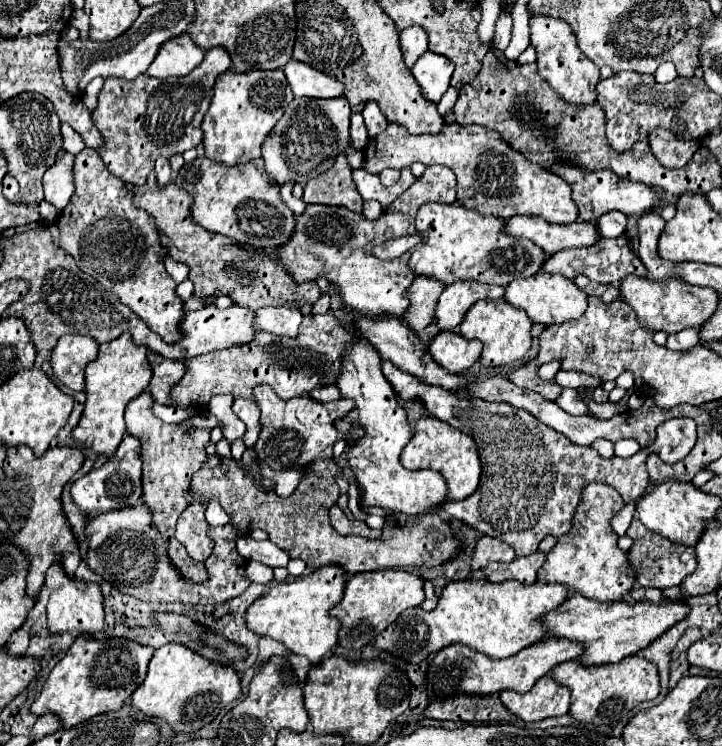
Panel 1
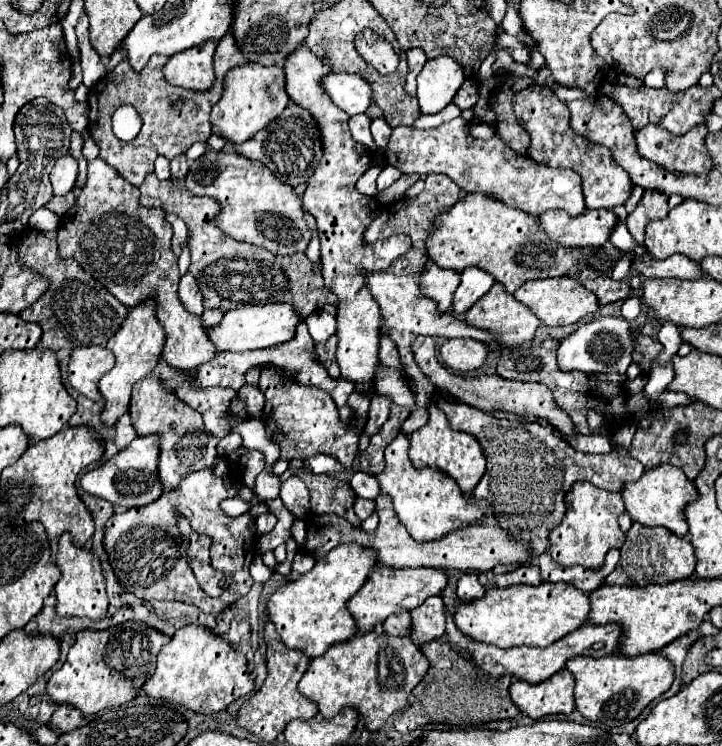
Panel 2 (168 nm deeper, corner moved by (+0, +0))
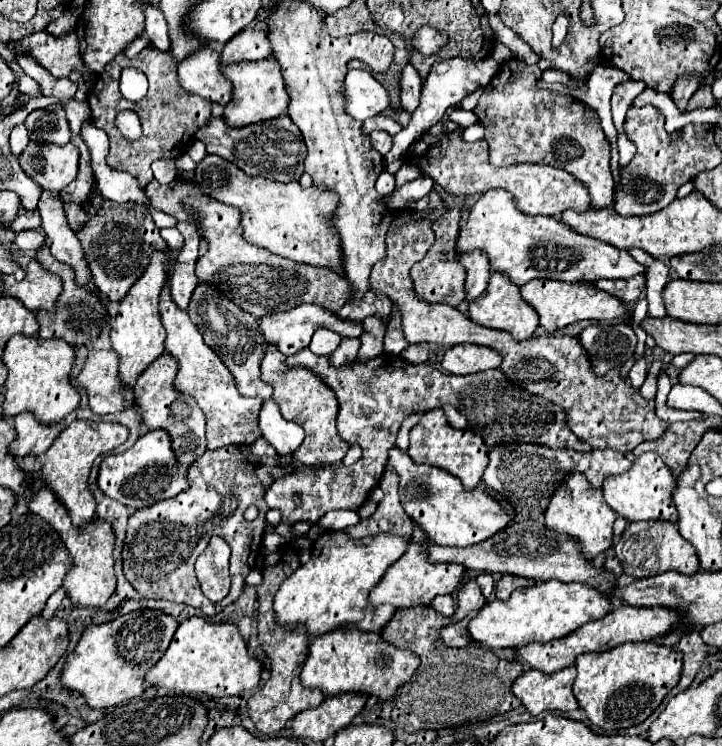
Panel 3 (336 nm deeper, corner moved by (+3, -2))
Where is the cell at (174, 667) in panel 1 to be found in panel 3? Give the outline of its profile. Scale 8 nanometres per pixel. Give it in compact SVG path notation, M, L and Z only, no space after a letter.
M188 618L184 620L166 654L158 660L154 668L146 674L148 686L162 686L178 694L198 694L206 692L214 698L220 696L236 696L242 690L250 690L258 686L262 672L262 662L248 652L248 646L238 632L236 624L212 624L204 618Z

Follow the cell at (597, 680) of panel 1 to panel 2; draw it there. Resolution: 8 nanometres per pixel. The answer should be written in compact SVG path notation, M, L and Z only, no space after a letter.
M657 652L643 656L619 656L609 654L603 658L577 656L567 660L567 670L575 678L575 708L591 722L603 722L613 726L623 726L637 718L641 710L663 692L669 690L673 682L673 666L667 658Z

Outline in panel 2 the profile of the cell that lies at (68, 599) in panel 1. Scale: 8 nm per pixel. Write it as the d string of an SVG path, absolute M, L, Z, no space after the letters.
M63 534L59 538L59 552L55 556L55 564L61 570L61 578L55 584L55 614L61 618L73 618L73 616L83 616L91 620L101 620L107 614L107 594L105 594L105 578L101 574L99 558L93 556L91 552L77 548L71 544L71 536Z

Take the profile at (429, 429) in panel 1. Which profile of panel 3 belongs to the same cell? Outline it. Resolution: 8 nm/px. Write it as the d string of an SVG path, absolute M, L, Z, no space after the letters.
M440 408L424 412L420 422L412 428L408 454L418 464L430 464L430 466L442 468L442 470L458 476L462 480L464 488L468 488L468 490L478 486L478 482L482 480L482 474L486 470L486 464L488 464L488 446L484 444L484 440L470 430L452 428Z

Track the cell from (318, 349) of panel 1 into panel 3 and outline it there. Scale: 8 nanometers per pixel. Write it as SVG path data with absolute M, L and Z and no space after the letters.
M342 338L340 346L336 348L336 352L330 356L330 362L334 366L342 366L348 364L352 360L356 360L356 354L360 350L360 340L358 338Z

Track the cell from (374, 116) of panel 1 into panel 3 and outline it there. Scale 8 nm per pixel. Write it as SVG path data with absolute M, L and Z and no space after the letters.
M382 130L372 132L372 134L370 134L370 140L372 140L374 150L378 150L382 156L386 156L388 150L392 148L392 136L386 134L386 132L382 132Z

